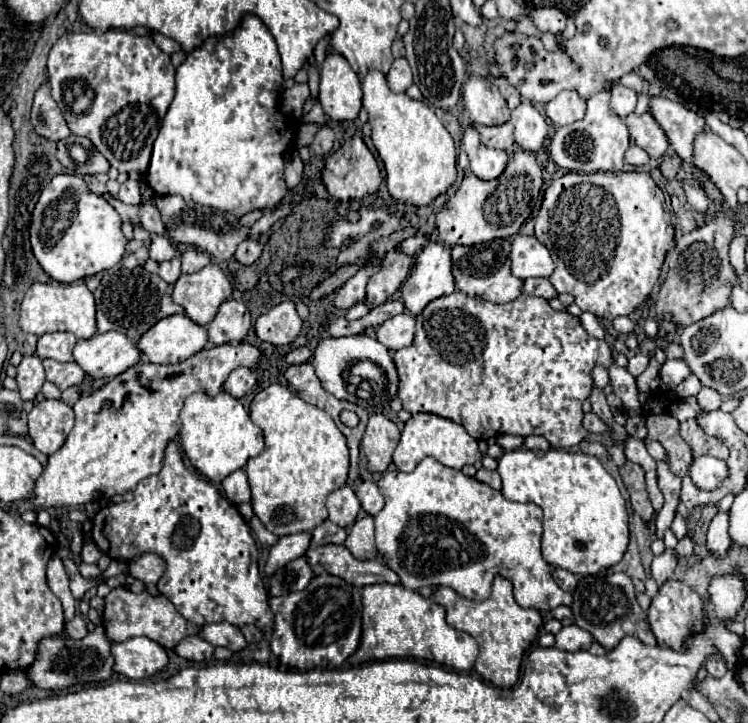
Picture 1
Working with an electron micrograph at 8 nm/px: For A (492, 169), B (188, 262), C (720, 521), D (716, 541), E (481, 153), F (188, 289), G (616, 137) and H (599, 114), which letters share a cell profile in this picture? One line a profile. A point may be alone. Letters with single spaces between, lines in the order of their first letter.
A E
B
C D
F
G H

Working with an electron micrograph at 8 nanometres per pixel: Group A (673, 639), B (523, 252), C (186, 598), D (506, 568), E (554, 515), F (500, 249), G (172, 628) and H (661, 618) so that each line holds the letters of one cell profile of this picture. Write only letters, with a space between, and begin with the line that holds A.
A H
B
C
D
E
F
G

